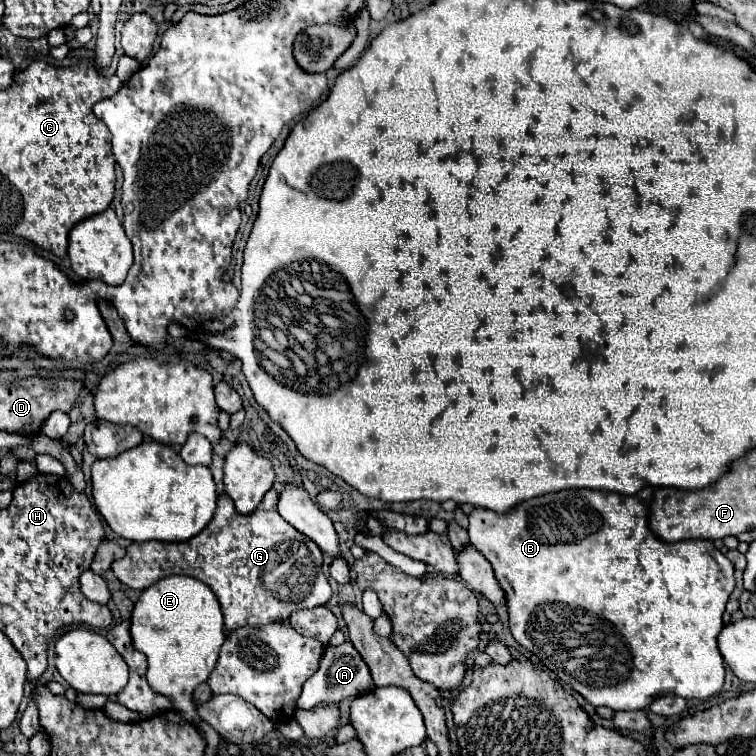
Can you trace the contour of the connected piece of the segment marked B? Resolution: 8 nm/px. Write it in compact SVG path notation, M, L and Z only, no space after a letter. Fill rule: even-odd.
M572 489L572 491L558 491L558 493L546 493L534 499L528 499L516 507L512 507L506 513L496 513L490 509L474 509L470 513L470 543L492 563L496 579L506 595L506 607L510 615L510 631L514 639L532 651L562 683L578 691L590 705L606 705L614 711L638 711L648 709L648 705L662 695L678 695L684 699L706 699L716 695L722 689L724 683L724 661L716 647L716 637L722 623L722 613L726 609L728 597L734 589L734 567L726 559L722 551L718 551L712 541L684 541L684 543L664 543L660 541L650 529L648 529L648 501L652 499L652 493L640 491L638 495L620 495L610 491L592 491L592 489ZM582 609L586 614L577 614Z

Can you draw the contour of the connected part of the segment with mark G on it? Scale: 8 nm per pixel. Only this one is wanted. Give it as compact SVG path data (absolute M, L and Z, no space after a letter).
M270 489L250 517L240 515L234 509L234 501L228 495L220 495L214 517L202 533L184 543L130 543L126 547L126 555L120 561L114 561L112 571L116 579L120 579L124 585L132 589L146 589L168 575L188 575L206 583L214 591L214 595L218 595L218 603L224 613L224 625L230 631L244 625L260 627L276 621L288 621L288 617L298 609L312 609L324 605L332 597L332 589L322 573L320 547L306 535L296 531L290 523L284 523L284 519L276 511L276 503L278 493Z

